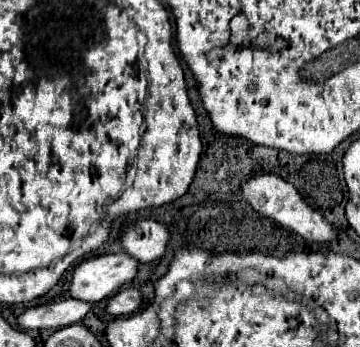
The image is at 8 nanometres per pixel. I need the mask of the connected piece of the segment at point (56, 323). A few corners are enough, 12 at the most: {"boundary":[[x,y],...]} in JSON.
{"boundary":[[70,297],[32,307],[18,317],[24,329],[80,323],[90,303]]}

